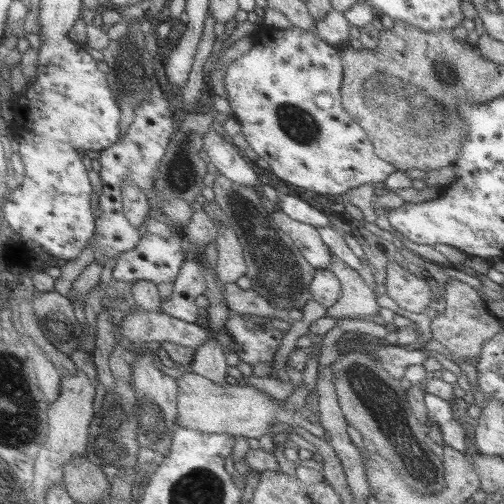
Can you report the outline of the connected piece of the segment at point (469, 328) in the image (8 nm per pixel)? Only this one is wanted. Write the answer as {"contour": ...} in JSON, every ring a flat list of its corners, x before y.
{"contour":[[449,280,449,283,443,285,443,288,445,308,441,314,437,313,435,318,429,322,431,337,445,347,445,350,455,360,475,365,481,345,485,343,485,340,491,339,503,324,501,320,493,318,493,315,487,312,486,304,484,300,481,300,479,292,475,292,467,284]]}

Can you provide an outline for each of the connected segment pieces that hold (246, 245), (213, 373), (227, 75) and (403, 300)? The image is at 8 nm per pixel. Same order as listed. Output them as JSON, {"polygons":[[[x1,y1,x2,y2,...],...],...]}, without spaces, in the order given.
{"polygons":[[[217,172,211,188,215,203,225,213,239,241,244,260,244,276,249,278,250,289,271,301,277,309,303,309,312,300,309,283,316,269,305,263,297,247,287,244,281,237,253,188,231,183]],[[206,340,201,346,194,349,190,362,193,373,208,378,217,386,225,386,225,357,216,340]],[[291,27,285,30,273,30,267,28,263,36,259,36,259,45,253,43,251,49,245,54,241,54,239,58,231,60,225,72,223,72,223,90,227,94,228,105,232,111,235,120,240,124,240,132,247,142,247,146,257,154,258,158,265,160,269,165,269,171,273,176,277,176,279,180,287,182,292,186,299,186,303,190,311,190,315,194,331,194,331,196,340,195,347,192,349,188,357,188,361,184,380,185,385,178,394,171,394,168,381,160,373,152,371,143,366,137,364,130,341,108,340,103,340,86,342,81,342,65,340,62,340,55,334,47,328,45,326,42,319,40,313,33,299,30]],[[387,262,385,266,385,296,389,297,398,308,413,314,424,313,428,306,433,306,431,290,425,280,395,262]]]}

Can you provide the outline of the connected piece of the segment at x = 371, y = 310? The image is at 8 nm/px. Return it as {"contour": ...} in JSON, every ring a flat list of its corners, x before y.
{"contour":[[331,253,329,267,326,270,329,270,339,282,339,298,327,308,326,316,335,319,377,316,380,308,376,304,376,296,355,270,348,268]]}

